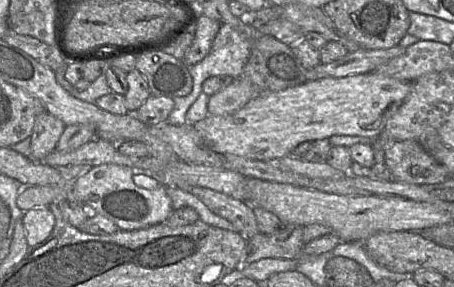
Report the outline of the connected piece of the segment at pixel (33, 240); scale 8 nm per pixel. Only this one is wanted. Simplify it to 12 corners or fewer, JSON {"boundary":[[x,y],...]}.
{"boundary":[[49,207],[24,212],[31,250],[41,246],[55,226]]}

